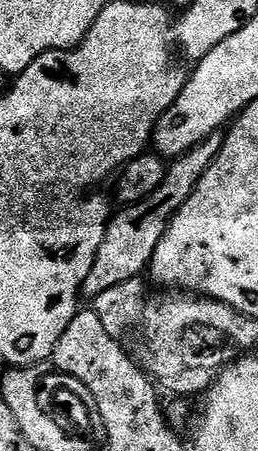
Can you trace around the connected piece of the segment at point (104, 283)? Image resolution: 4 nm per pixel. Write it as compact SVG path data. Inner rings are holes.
M217 133L196 145L194 149L190 149L185 155L179 155L178 158L171 160L162 185L158 185L158 189L150 193L150 197L121 206L119 208L121 211L117 215L115 212L109 218L106 237L98 249L98 257L94 257L94 269L86 273L83 294L87 298L89 295L89 300L95 301L99 295L106 293L106 289L122 285L122 281L141 278L149 270L154 249L158 249L158 241L162 241L178 209L182 209L182 205L190 201L190 193L198 189L198 181L202 181L206 169L214 165L223 144L224 135Z

